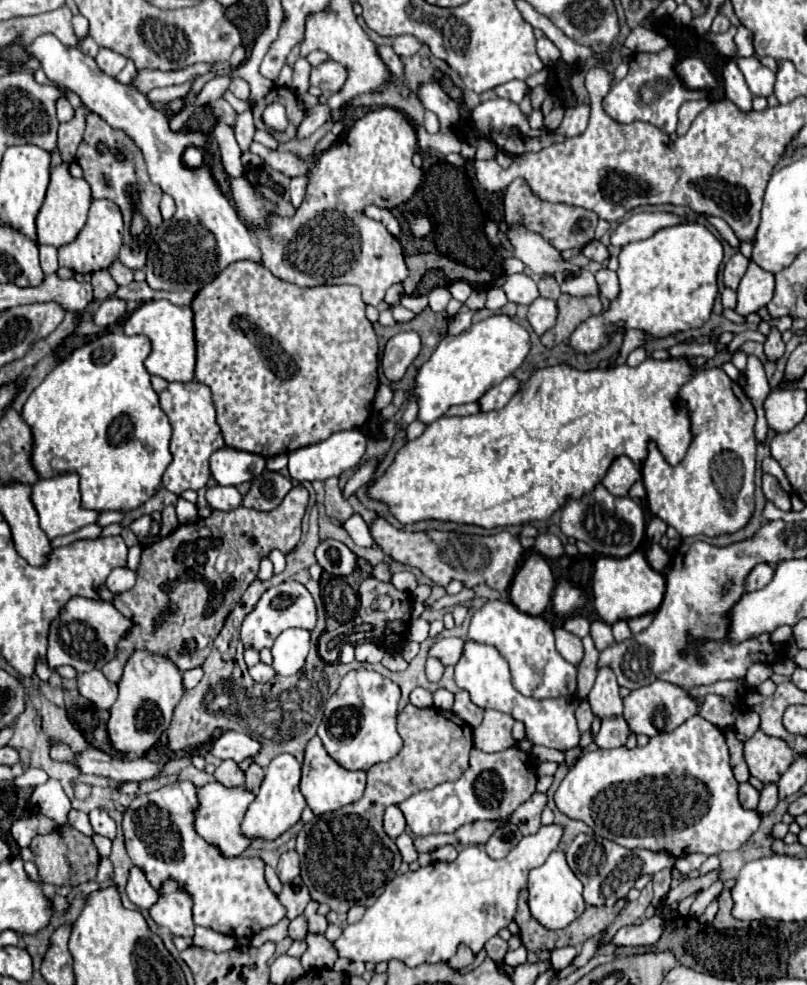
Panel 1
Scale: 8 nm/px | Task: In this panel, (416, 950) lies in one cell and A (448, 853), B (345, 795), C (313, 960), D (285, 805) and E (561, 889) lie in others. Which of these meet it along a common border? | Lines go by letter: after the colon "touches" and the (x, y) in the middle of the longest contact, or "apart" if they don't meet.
A: touches (447, 861)
B: apart
C: touches (335, 950)
D: apart
E: touches (539, 865)

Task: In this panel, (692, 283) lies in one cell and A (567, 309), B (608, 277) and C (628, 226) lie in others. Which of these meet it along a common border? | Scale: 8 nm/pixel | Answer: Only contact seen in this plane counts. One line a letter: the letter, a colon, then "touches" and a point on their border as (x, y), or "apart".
A: touches (583, 322)
B: touches (619, 288)
C: touches (655, 232)

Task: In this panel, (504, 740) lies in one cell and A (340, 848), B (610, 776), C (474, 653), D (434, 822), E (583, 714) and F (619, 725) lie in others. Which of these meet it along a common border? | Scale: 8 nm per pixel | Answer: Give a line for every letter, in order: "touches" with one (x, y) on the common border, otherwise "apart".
A: touches (472, 737)
B: apart
C: touches (501, 712)
D: touches (492, 752)
E: apart
F: apart

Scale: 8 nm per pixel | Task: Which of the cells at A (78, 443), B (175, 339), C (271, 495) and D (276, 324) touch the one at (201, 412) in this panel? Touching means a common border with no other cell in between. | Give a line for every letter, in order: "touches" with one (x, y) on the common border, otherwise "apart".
A: touches (169, 439)
B: touches (181, 381)
C: apart
D: touches (215, 408)

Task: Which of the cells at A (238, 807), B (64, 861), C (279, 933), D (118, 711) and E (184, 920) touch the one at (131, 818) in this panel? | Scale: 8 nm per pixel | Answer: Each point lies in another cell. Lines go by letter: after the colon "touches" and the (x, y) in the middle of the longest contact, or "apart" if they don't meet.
A: touches (203, 838)
B: apart
C: touches (268, 926)
D: apart
E: touches (187, 892)

